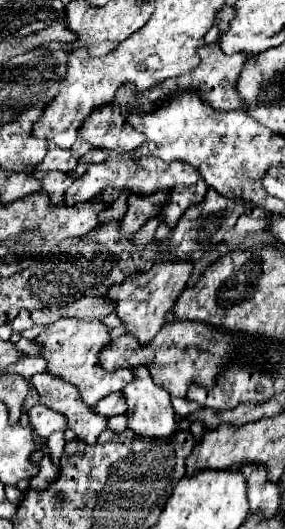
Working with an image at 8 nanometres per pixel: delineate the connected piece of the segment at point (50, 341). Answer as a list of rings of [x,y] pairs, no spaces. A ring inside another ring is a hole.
[[[61,318],[49,324],[33,342],[43,346],[41,356],[47,360],[47,372],[77,386],[79,396],[87,406],[95,406],[101,398],[113,392],[121,392],[121,388],[129,384],[129,380],[133,380],[133,372],[127,368],[117,370],[113,376],[101,372],[101,364],[97,364],[97,352],[105,348],[105,344],[109,344],[109,328],[101,324],[101,320]]]

